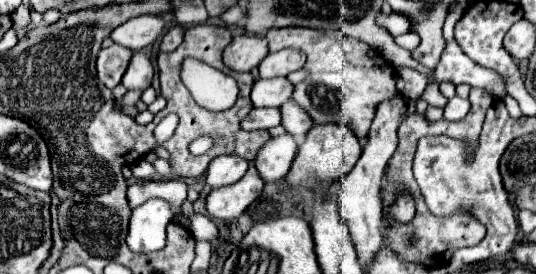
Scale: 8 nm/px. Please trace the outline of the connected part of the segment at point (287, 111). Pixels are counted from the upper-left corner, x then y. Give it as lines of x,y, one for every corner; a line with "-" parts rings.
288,102
288,104
284,104
282,108
280,108
280,112
282,112
282,126
286,128
286,132
288,134
292,134
292,136
306,136
308,134
308,130
314,126
314,122
312,122
312,118
296,104
296,102

